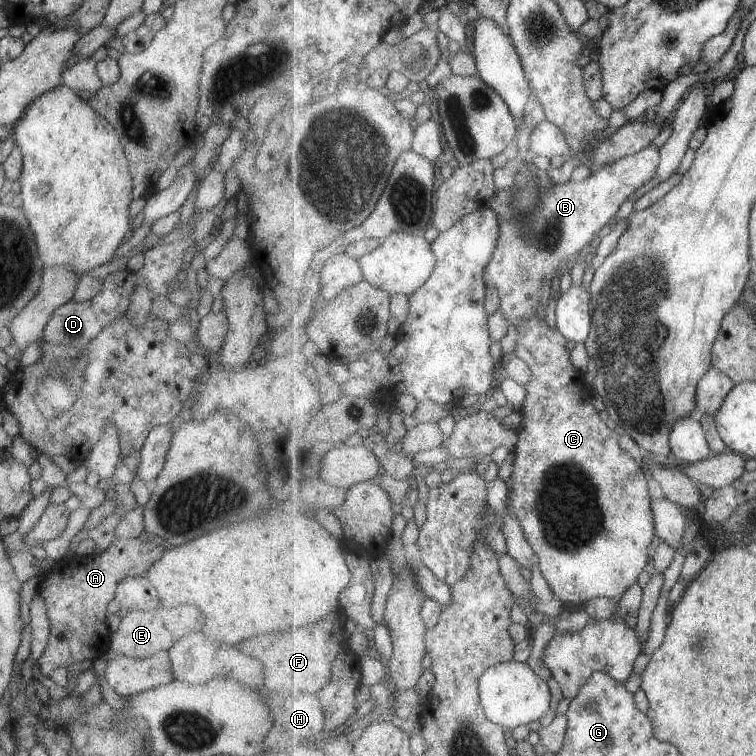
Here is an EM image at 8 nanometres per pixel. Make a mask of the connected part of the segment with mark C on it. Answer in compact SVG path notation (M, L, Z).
M533 315L519 325L521 338L516 350L516 355L523 358L530 366L533 372L532 380L527 386L528 396L524 403L524 424L518 429L521 434L519 450L516 453L514 462L514 471L511 480L514 488L512 490L512 506L517 512L518 518L522 521L526 536L533 544L537 552L538 562L546 578L550 581L558 599L562 599L567 607L581 608L586 606L591 600L598 597L610 597L621 601L624 595L634 587L642 572L646 570L650 562L650 552L652 552L652 542L656 540L656 518L654 518L654 507L652 503L652 494L650 494L650 484L644 472L644 464L636 462L632 456L620 444L621 432L613 428L611 421L606 421L600 414L601 410L596 408L593 403L595 391L590 390L588 376L586 371L580 370L573 361L573 352L568 350L568 338L558 329L552 328L548 322L540 321L538 316Z

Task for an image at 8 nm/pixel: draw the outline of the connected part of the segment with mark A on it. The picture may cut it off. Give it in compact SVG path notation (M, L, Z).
M114 538L105 551L79 559L72 557L57 561L41 576L38 594L44 599L51 633L37 664L47 679L56 668L83 660L93 662L108 653L112 634L106 621L106 606L115 600L118 583L128 577L146 577L151 565L165 552L164 547L150 540Z

